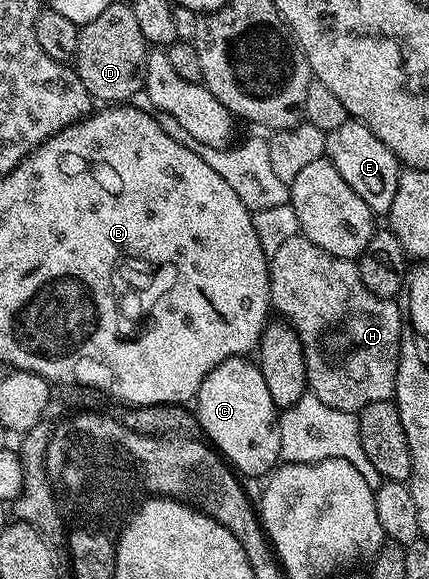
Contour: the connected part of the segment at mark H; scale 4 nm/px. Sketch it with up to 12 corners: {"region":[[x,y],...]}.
{"region":[[288,238],[270,302],[320,402],[394,395],[404,312],[354,260]]}

